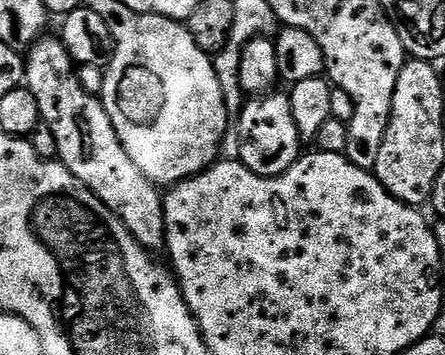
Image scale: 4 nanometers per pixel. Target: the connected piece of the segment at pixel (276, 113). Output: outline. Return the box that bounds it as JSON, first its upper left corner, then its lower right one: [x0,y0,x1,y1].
[238,91,302,177]

